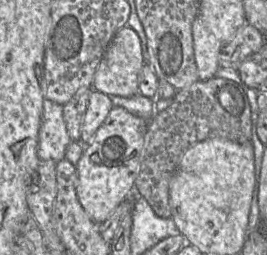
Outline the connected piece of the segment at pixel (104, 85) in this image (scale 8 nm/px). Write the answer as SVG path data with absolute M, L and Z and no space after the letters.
M128 25L119 29L96 69L92 88L108 96L131 97L139 93L139 72L146 64L141 40Z

